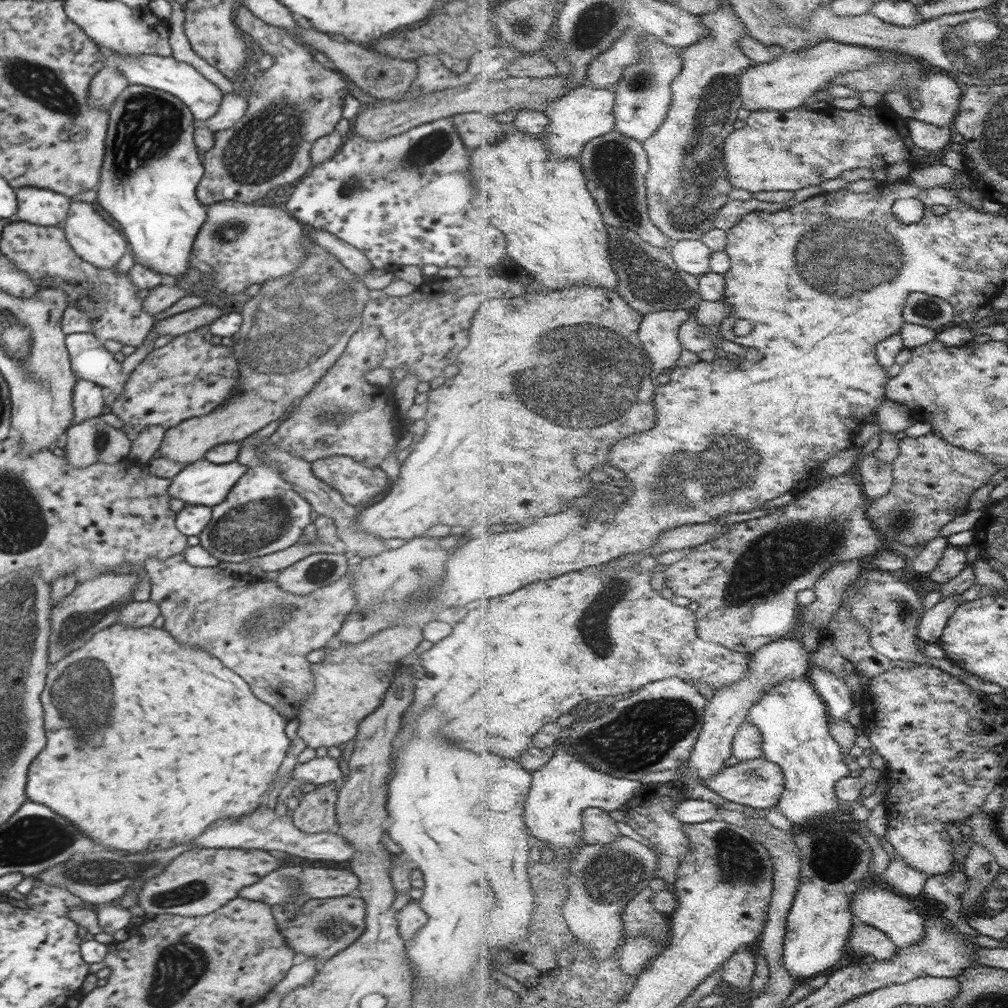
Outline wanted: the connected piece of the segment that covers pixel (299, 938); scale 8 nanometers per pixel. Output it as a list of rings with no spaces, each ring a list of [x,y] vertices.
[[[352,894],[331,899],[310,899],[300,909],[293,909],[288,903],[271,905],[271,911],[275,925],[289,947],[299,958],[316,956],[318,969],[324,966],[330,957],[342,952],[342,948],[358,940],[366,926],[365,902]]]

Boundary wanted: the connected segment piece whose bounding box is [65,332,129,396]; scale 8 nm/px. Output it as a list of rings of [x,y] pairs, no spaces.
[[[92,332],[68,334],[65,345],[69,352],[72,372],[78,379],[89,380],[117,396],[128,380],[121,371],[121,363],[114,359]]]

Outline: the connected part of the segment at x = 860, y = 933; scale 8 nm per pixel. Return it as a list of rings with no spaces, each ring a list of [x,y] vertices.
[[[856,920],[850,937],[850,946],[854,951],[872,954],[878,961],[894,960],[901,953],[901,948],[886,932],[860,920]]]

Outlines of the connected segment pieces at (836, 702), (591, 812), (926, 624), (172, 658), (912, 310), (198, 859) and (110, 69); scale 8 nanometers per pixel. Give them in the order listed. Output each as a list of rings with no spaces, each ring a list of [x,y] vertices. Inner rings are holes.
[[[812,664],[809,678],[829,705],[830,715],[840,721],[848,721],[856,700],[846,681],[840,679],[834,671],[816,664]]]
[[[600,807],[585,809],[584,829],[584,844],[588,845],[610,844],[622,836],[618,822],[612,818],[610,811]]]
[[[954,594],[941,599],[934,607],[923,611],[919,626],[919,640],[922,645],[939,641],[948,619],[960,605],[960,594]]]
[[[114,623],[96,632],[90,640],[84,642],[82,648],[72,651],[70,655],[60,659],[60,662],[49,667],[46,688],[40,695],[47,741],[45,747],[30,763],[25,788],[27,798],[32,802],[44,804],[56,814],[63,816],[99,846],[127,852],[171,849],[198,838],[212,822],[220,820],[222,816],[228,818],[250,814],[263,805],[262,796],[271,787],[291,744],[291,740],[284,733],[287,723],[285,718],[272,705],[258,700],[250,690],[252,689],[238,674],[224,668],[214,656],[202,650],[180,646],[173,634],[163,627],[130,628],[125,624]],[[110,646],[114,646],[116,650],[126,650],[126,646],[130,646],[130,656],[126,656],[126,660],[106,660],[106,656],[112,656]]]
[[[913,292],[905,304],[905,317],[907,322],[921,324],[928,328],[939,328],[949,326],[952,317],[955,315],[952,306],[938,298],[938,296],[928,296],[923,292]]]
[[[192,849],[174,858],[160,874],[145,880],[138,892],[137,904],[148,917],[151,914],[205,916],[236,898],[241,888],[250,886],[269,872],[280,869],[283,863],[284,860],[262,849]]]
[[[105,66],[91,80],[89,86],[90,106],[111,106],[129,85],[128,79],[115,66]]]

